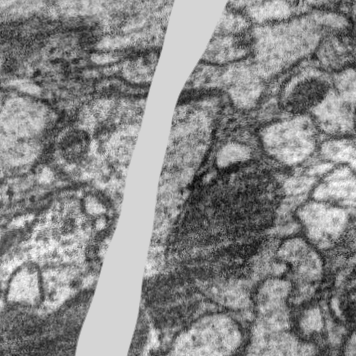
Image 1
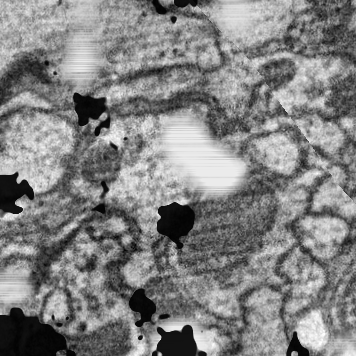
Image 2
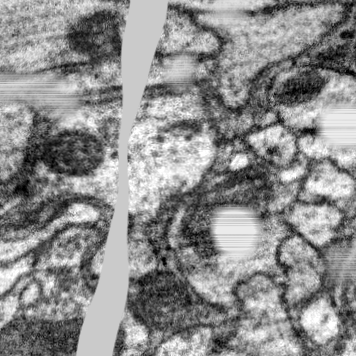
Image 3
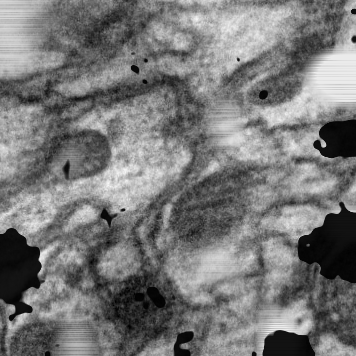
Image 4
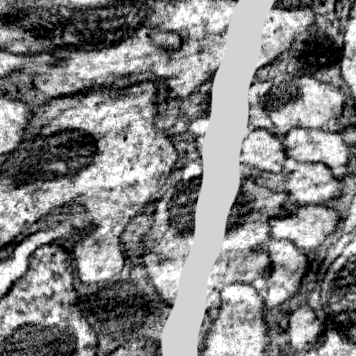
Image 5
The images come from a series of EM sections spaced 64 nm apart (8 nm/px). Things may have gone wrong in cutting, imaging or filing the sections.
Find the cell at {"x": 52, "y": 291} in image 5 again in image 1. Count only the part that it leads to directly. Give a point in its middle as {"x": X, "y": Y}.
{"x": 75, "y": 321}

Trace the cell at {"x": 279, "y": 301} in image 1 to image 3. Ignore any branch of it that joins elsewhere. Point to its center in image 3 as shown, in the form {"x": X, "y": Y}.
{"x": 264, "y": 350}

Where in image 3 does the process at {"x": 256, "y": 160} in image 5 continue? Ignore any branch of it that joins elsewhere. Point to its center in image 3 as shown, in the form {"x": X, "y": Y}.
{"x": 275, "y": 143}

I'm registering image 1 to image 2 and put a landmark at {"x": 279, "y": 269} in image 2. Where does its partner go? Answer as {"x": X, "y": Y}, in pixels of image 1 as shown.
{"x": 275, "y": 259}

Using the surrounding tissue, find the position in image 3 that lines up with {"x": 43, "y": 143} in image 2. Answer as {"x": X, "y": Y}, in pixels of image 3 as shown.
{"x": 6, "y": 129}

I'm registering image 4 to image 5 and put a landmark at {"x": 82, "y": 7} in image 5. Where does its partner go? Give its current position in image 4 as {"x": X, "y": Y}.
{"x": 93, "y": 9}

